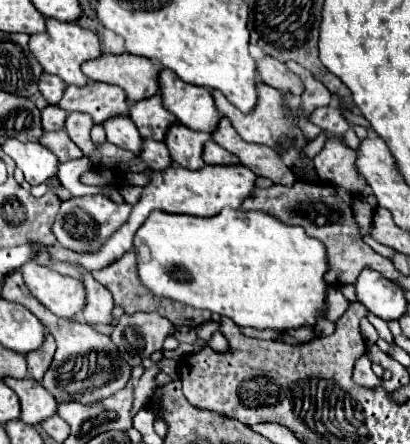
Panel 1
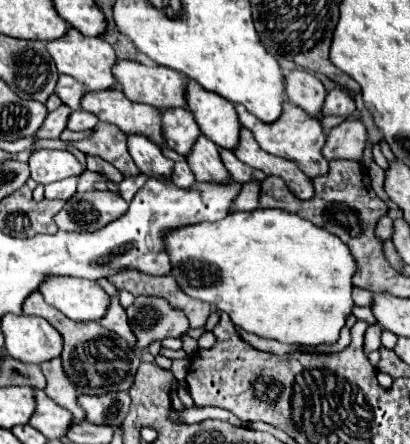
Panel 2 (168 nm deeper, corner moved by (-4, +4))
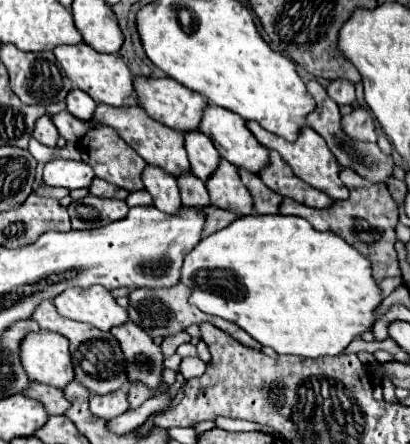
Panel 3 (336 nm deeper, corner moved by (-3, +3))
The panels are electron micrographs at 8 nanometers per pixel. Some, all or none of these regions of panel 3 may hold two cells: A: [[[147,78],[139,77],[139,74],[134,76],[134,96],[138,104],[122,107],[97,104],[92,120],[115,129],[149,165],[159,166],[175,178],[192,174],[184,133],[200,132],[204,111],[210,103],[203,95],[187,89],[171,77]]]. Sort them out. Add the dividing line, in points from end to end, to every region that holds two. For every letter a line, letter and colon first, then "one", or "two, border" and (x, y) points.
A: two, border (137, 104), (156, 120), (183, 133)

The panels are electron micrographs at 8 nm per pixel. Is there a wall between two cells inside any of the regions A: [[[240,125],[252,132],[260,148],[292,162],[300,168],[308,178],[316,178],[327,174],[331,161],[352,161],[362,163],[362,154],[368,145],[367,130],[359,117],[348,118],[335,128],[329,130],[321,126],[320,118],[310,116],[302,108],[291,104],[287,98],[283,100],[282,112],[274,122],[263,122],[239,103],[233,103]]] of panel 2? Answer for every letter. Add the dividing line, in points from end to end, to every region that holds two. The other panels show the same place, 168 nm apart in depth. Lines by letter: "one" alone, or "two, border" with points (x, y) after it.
A: two, border (327, 130), (321, 151), (329, 162)

